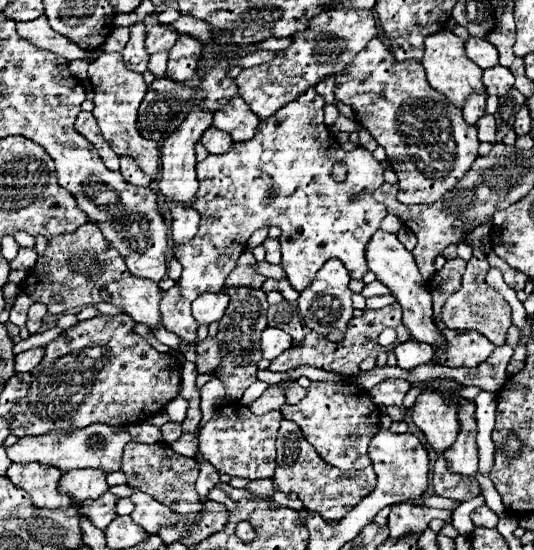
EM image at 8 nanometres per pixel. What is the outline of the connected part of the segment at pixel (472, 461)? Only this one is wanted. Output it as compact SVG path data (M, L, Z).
M460 400L460 434L456 442L444 452L448 470L462 476L478 474L478 446L476 446L476 418L474 418L474 402Z

